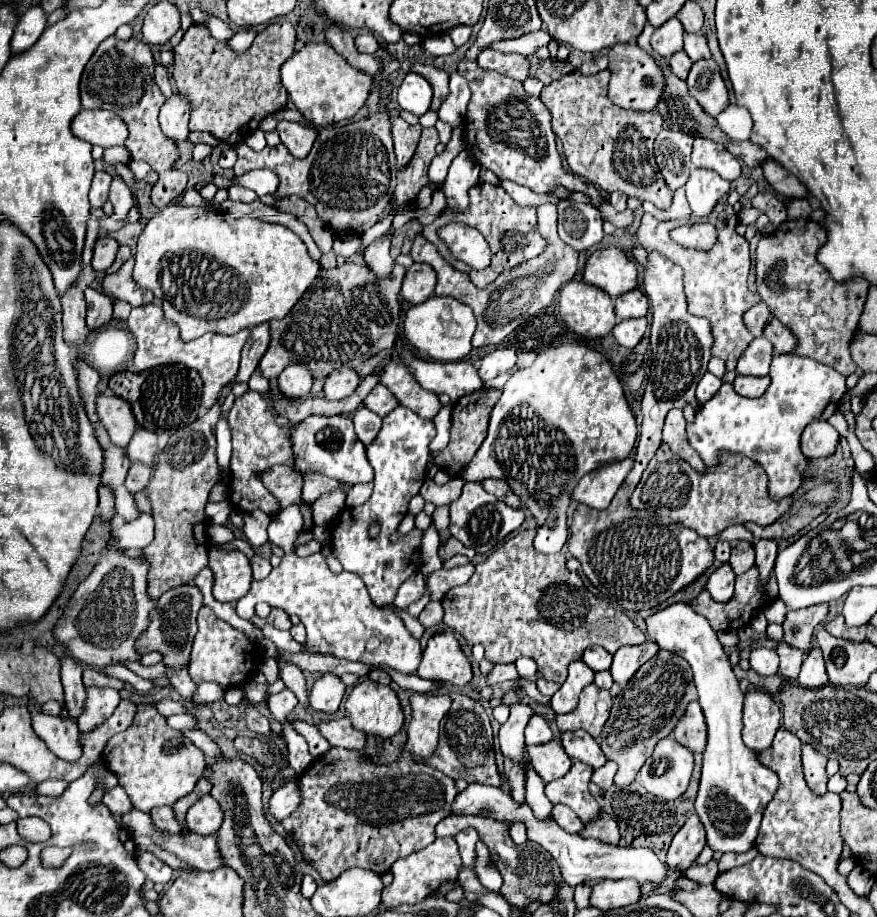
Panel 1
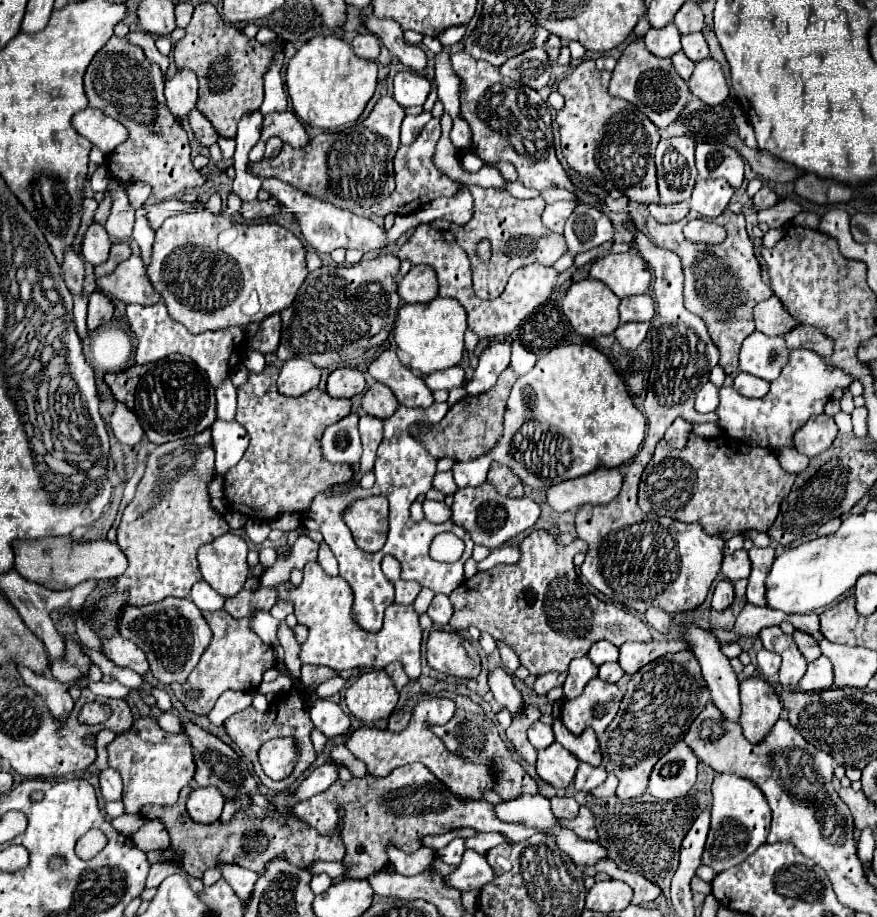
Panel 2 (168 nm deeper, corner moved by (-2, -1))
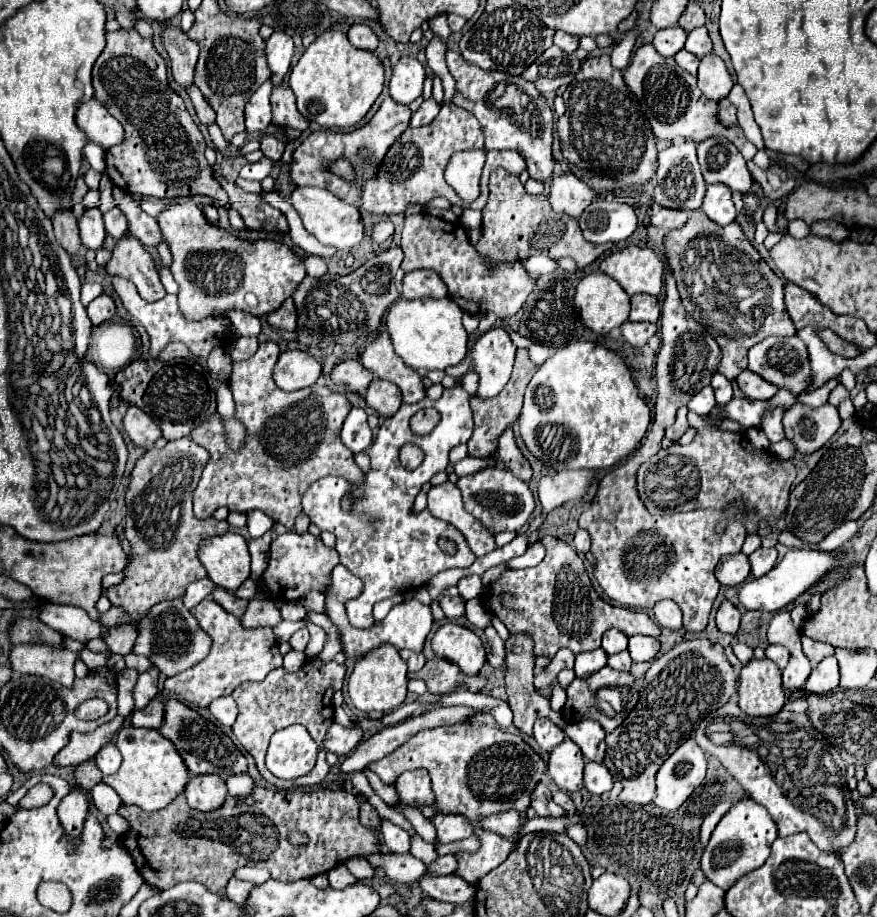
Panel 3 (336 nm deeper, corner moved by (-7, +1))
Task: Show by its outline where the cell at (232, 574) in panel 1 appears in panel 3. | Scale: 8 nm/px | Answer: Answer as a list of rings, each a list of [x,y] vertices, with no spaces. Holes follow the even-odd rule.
[[[226,532],[200,542],[198,560],[208,572],[208,578],[232,592],[250,576],[250,552],[244,536]]]

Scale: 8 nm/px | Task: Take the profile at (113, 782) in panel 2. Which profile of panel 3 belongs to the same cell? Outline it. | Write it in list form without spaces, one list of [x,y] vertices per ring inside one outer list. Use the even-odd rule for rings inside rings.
[[[112,740],[106,742],[106,744],[98,750],[98,754],[96,754],[96,762],[98,762],[98,768],[102,770],[104,776],[108,776],[108,774],[116,774],[116,770],[120,768],[122,756],[120,756],[120,752],[118,752],[118,748],[116,748],[116,744],[114,744]]]

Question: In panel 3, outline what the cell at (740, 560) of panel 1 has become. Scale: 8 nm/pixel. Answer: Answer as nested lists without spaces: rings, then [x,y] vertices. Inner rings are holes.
[[[742,552],[724,556],[716,566],[716,578],[722,586],[738,586],[750,576],[750,562],[748,556]]]

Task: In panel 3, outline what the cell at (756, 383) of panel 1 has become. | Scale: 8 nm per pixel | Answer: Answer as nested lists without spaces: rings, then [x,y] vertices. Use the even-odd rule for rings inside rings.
[[[744,370],[738,378],[736,378],[740,390],[744,392],[746,398],[752,398],[752,400],[770,400],[778,388],[774,388],[770,382],[766,382],[762,376],[750,372],[750,370]]]

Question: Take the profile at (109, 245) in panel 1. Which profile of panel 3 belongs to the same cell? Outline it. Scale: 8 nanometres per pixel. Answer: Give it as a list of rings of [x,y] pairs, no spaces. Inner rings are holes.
[[[88,208],[82,218],[78,220],[80,226],[80,240],[86,248],[98,250],[104,244],[104,220],[98,208]]]

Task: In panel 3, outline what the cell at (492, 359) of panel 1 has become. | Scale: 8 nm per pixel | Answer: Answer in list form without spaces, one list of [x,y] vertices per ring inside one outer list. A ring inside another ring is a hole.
[[[490,328],[482,336],[474,340],[472,350],[467,353],[466,357],[456,366],[449,367],[446,374],[455,377],[455,375],[465,375],[471,368],[478,374],[478,396],[480,398],[492,398],[502,392],[506,382],[510,380],[512,374],[512,364],[514,364],[514,354],[516,346],[512,344],[510,336],[502,328]]]

